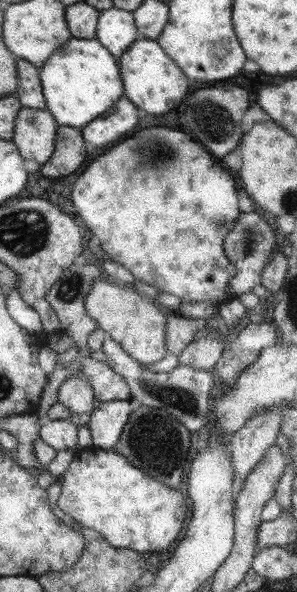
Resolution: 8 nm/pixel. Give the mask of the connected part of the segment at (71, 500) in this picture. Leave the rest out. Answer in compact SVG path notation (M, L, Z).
M97 447L78 450L63 474L58 476L60 493L57 506L63 514L71 516L80 527L94 529L99 532L113 548L127 548L143 554L153 554L167 548L179 534L183 526L183 518L187 514L182 494L175 489L155 482L145 476L141 470L133 468L123 456L115 452L107 452Z

